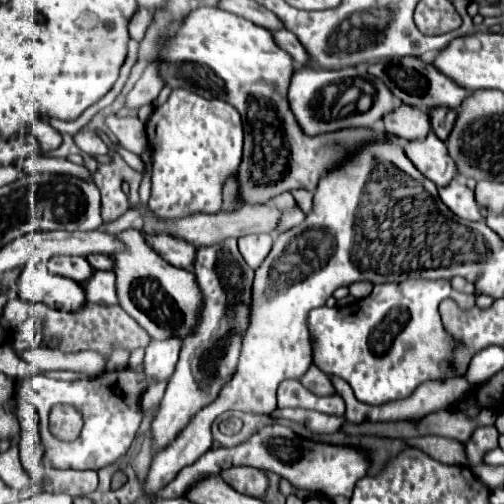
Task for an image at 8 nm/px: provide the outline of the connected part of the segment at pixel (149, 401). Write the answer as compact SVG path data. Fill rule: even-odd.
M162 381L156 385L149 387L148 390L146 390L144 396L142 397L142 400L140 401L140 406L142 406L144 413L153 406L159 405L164 396L167 383L167 381Z

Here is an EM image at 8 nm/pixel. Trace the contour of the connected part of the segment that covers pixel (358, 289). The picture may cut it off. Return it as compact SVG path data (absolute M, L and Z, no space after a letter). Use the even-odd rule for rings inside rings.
M366 280L364 282L354 282L348 288L350 288L350 294L354 298L366 298L372 292L372 282L366 282Z

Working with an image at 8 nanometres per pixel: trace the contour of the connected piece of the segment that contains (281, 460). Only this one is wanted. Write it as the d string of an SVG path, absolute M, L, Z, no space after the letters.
M266 426L258 434L254 434L248 442L234 446L234 448L212 448L208 450L198 462L192 466L186 466L174 482L166 484L166 488L158 494L162 498L174 498L186 494L188 486L198 482L204 476L220 474L226 468L232 466L254 466L262 470L270 470L282 478L286 478L294 488L308 490L308 492L322 492L324 496L336 498L336 496L352 496L354 484L366 476L366 454L348 448L348 446L332 446L324 442L310 442L300 436L296 436L286 426Z

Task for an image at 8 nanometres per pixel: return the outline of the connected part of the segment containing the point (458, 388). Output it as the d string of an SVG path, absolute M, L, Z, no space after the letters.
M332 376L330 378L334 382L334 388L338 394L342 394L344 402L346 402L346 420L352 422L352 424L362 424L362 422L388 422L388 420L412 420L412 418L420 418L420 416L426 416L426 414L432 414L432 412L438 412L438 410L450 410L458 404L458 400L462 396L468 394L470 386L466 382L466 378L450 378L450 380L430 380L426 384L420 384L406 400L394 400L394 402L386 402L386 404L380 404L380 406L370 406L370 404L364 404L360 400L356 400L352 388L342 380L342 378L336 378Z

